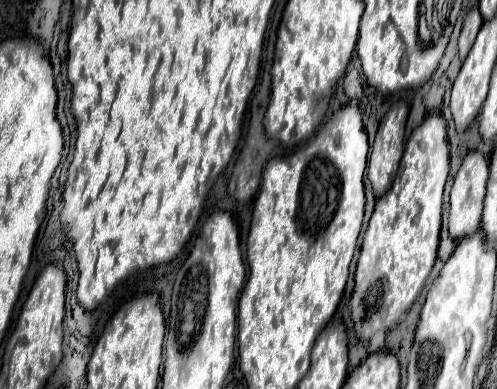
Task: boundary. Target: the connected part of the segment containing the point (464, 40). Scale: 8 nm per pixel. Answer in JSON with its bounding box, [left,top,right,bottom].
[459,9,481,59]

